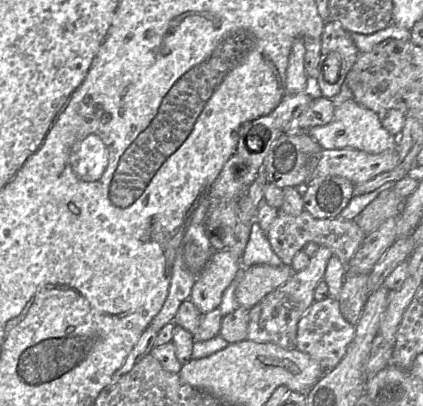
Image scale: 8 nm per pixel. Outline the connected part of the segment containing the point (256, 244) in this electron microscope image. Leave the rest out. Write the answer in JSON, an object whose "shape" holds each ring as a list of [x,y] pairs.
{"shape":[[[255,221],[251,227],[251,233],[241,258],[241,266],[246,269],[257,264],[267,264],[275,267],[283,266],[283,262],[273,251],[267,235]]]}

